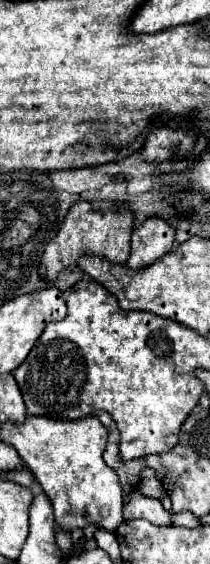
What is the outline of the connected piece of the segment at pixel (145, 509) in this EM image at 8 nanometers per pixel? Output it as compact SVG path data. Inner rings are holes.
M133 490L129 494L129 500L123 506L123 518L133 520L133 518L145 518L157 526L161 524L171 524L171 514L165 512L163 504L157 498L147 498L139 490Z

